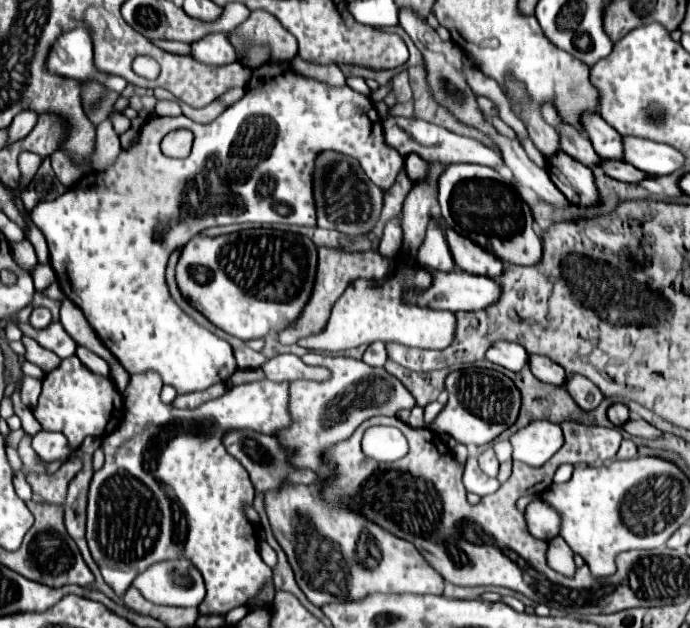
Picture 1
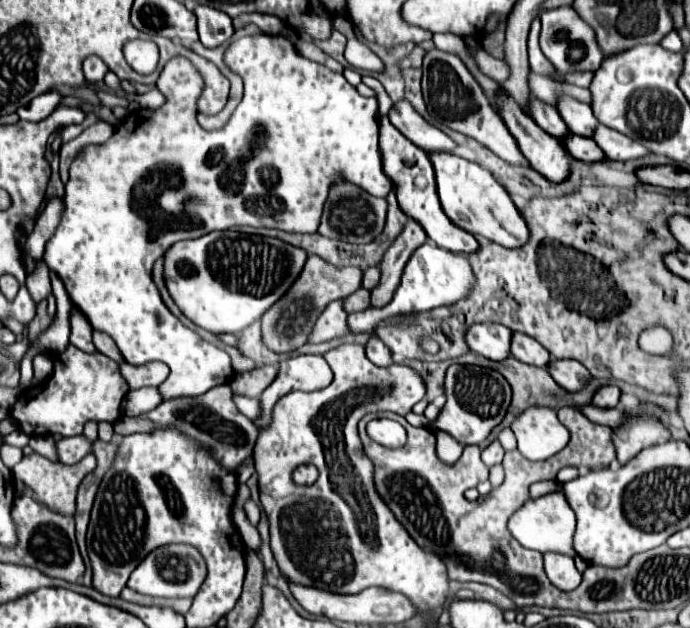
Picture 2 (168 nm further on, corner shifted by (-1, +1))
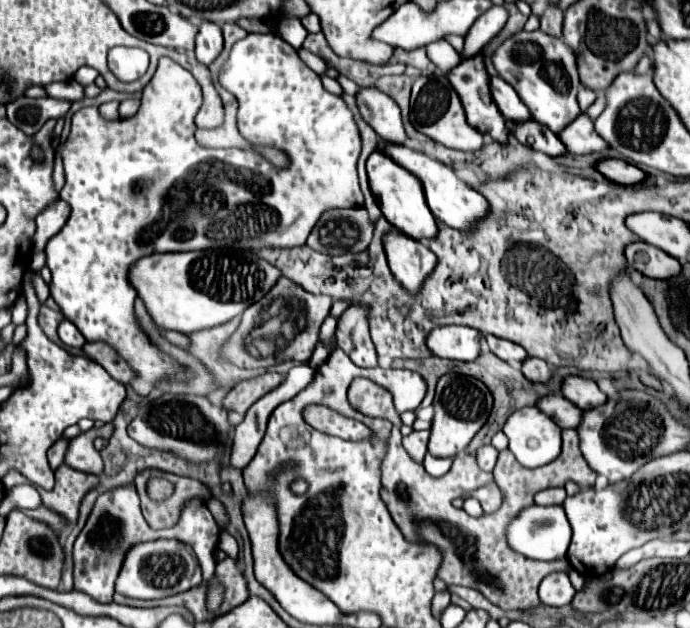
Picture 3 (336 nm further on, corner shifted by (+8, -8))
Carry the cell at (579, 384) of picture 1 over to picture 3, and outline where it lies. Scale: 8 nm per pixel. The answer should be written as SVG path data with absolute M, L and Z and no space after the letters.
M525 358L525 362L521 362L521 372L531 382L547 382L551 376L549 366L541 358Z

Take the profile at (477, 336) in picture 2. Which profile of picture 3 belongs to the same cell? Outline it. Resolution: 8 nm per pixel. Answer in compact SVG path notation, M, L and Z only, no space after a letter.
M437 326L437 330L429 332L425 344L439 358L471 362L481 352L477 336L479 332L469 326Z

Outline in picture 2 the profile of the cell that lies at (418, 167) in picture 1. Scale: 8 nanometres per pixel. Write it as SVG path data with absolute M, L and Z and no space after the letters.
M388 117L380 119L380 151L382 151L382 161L386 167L386 173L394 183L394 191L396 191L400 209L408 217L416 219L438 247L452 251L452 253L462 253L462 255L478 253L480 243L476 241L476 237L470 233L464 233L464 229L458 229L446 217L446 213L442 213L430 157L426 153L422 153L422 149L418 149L412 141L406 141L406 137L402 137L402 133L398 133L398 129L394 125L390 125Z

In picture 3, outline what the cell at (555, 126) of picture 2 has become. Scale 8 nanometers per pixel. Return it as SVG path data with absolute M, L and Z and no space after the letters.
M489 76L489 88L493 90L493 102L497 102L497 108L501 110L501 114L505 114L507 122L531 120L527 106L521 102L517 92L503 78Z

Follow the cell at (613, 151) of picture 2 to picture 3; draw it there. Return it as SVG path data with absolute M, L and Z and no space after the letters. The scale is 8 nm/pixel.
M579 114L573 122L569 122L569 126L565 126L565 130L561 130L561 134L557 134L557 138L565 144L565 148L571 154L587 154L587 152L601 152L607 148L607 142L597 136L591 118L587 118L587 114Z

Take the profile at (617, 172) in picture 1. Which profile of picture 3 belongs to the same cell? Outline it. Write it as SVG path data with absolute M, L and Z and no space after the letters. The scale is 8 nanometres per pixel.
M521 122L521 126L509 126L509 132L521 142L531 146L533 150L545 152L549 156L561 156L565 154L565 146L563 142L545 126L541 126L539 122Z

